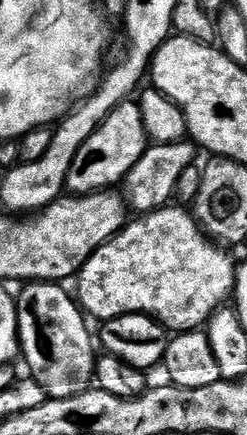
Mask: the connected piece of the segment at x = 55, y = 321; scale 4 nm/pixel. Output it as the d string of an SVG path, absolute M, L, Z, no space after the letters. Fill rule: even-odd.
M29 281L21 288L16 296L19 345L23 361L26 360L31 370L31 377L41 385L49 399L72 397L85 392L95 377L94 367L97 364L85 313L73 295L69 295L57 281Z

